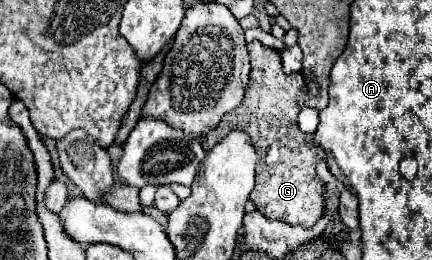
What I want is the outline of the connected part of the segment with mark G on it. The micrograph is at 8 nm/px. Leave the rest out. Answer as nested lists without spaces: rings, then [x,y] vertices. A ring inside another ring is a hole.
[[[250,42],[248,54],[252,70],[246,96],[238,108],[224,114],[218,128],[202,138],[202,146],[204,150],[212,148],[232,128],[248,132],[258,154],[256,186],[250,198],[266,218],[312,228],[324,214],[322,182],[316,176],[316,162],[324,158],[324,150],[314,144],[314,134],[304,134],[298,128],[298,98],[304,90],[304,76],[302,72],[284,74],[280,54],[260,42]]]

